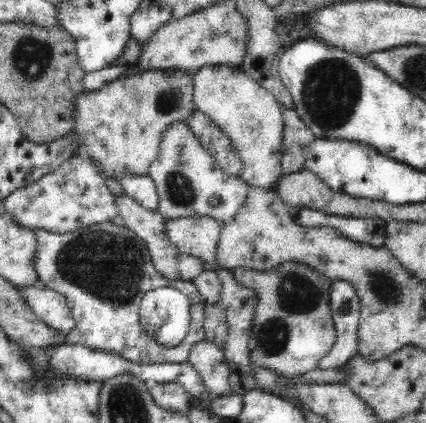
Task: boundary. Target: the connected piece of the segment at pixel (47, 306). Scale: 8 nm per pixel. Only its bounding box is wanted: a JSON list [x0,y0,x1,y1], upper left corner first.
[18,286,75,334]

